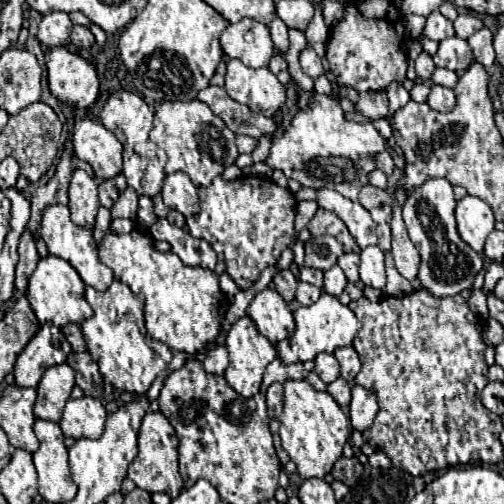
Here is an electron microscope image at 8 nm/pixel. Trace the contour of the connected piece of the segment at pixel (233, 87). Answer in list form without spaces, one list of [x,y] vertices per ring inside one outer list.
[[[239,59],[227,63],[225,91],[237,103],[247,105],[255,113],[273,117],[285,103],[285,87],[267,69],[251,69]]]

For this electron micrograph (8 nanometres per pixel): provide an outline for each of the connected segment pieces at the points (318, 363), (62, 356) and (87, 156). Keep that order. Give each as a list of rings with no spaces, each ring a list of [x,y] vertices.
[[[319,353],[315,357],[315,373],[329,385],[339,377],[339,363],[329,353]]]
[[[43,323],[39,327],[39,331],[33,335],[33,339],[27,343],[27,347],[19,353],[17,361],[15,361],[15,383],[19,387],[37,387],[43,371],[47,367],[51,367],[51,365],[65,363],[69,353],[71,353],[71,345],[67,343],[67,339],[61,333],[61,329],[55,327],[53,323]]]
[[[81,119],[75,123],[73,151],[77,159],[87,161],[101,179],[111,179],[121,173],[123,147],[119,139],[99,121]]]

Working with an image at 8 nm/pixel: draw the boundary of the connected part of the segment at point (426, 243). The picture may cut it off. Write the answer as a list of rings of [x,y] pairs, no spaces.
[[[429,179],[413,195],[409,195],[403,205],[403,221],[421,255],[417,275],[421,287],[429,289],[435,297],[457,295],[459,291],[473,287],[473,281],[483,267],[483,259],[469,245],[465,245],[457,233],[453,187],[447,179]]]

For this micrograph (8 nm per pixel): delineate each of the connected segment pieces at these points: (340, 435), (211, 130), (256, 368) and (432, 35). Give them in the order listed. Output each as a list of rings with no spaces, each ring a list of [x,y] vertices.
[[[285,381],[285,407],[281,417],[281,445],[297,465],[301,479],[323,479],[343,453],[343,445],[349,439],[353,427],[343,409],[327,391],[313,389],[307,381]]]
[[[193,99],[189,103],[181,101],[165,101],[155,111],[155,127],[149,133],[149,139],[155,141],[169,157],[165,165],[165,173],[171,175],[175,171],[183,171],[191,177],[191,181],[201,187],[209,185],[217,175],[223,173],[227,165],[233,165],[239,151],[235,147],[235,133],[227,129],[221,117],[213,115],[213,111]]]
[[[241,317],[239,321],[235,321],[227,333],[227,343],[225,343],[227,351],[229,351],[229,367],[225,371],[225,379],[227,383],[243,397],[253,397],[259,393],[261,387],[261,377],[265,367],[277,357],[275,347],[269,343],[267,337],[259,335],[253,321],[249,317]]]
[[[433,11],[433,13],[427,17],[425,29],[423,29],[423,37],[433,39],[433,41],[443,41],[443,39],[453,37],[453,35],[455,35],[453,23],[451,23],[449,19],[445,19],[439,11]]]

